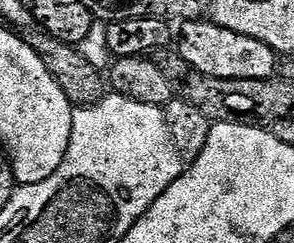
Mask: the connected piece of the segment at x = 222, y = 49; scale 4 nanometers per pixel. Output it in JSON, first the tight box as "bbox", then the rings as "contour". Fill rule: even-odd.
{"bbox":[175,17,278,81],"contour":[[[205,17],[182,22],[180,27],[175,50],[181,56],[186,68],[203,73],[207,77],[227,81],[272,79],[278,74],[278,52],[273,51],[271,45],[263,45],[263,41],[255,41],[255,37],[243,37],[243,33],[231,33],[231,29],[223,29]]]}

